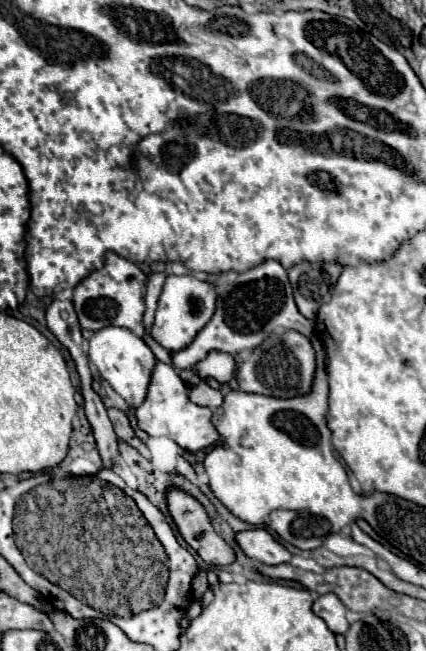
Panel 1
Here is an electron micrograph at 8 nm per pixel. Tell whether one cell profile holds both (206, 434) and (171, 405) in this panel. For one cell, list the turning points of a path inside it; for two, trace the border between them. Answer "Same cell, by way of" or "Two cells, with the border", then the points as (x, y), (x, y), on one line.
Same cell, by way of (188, 430)

